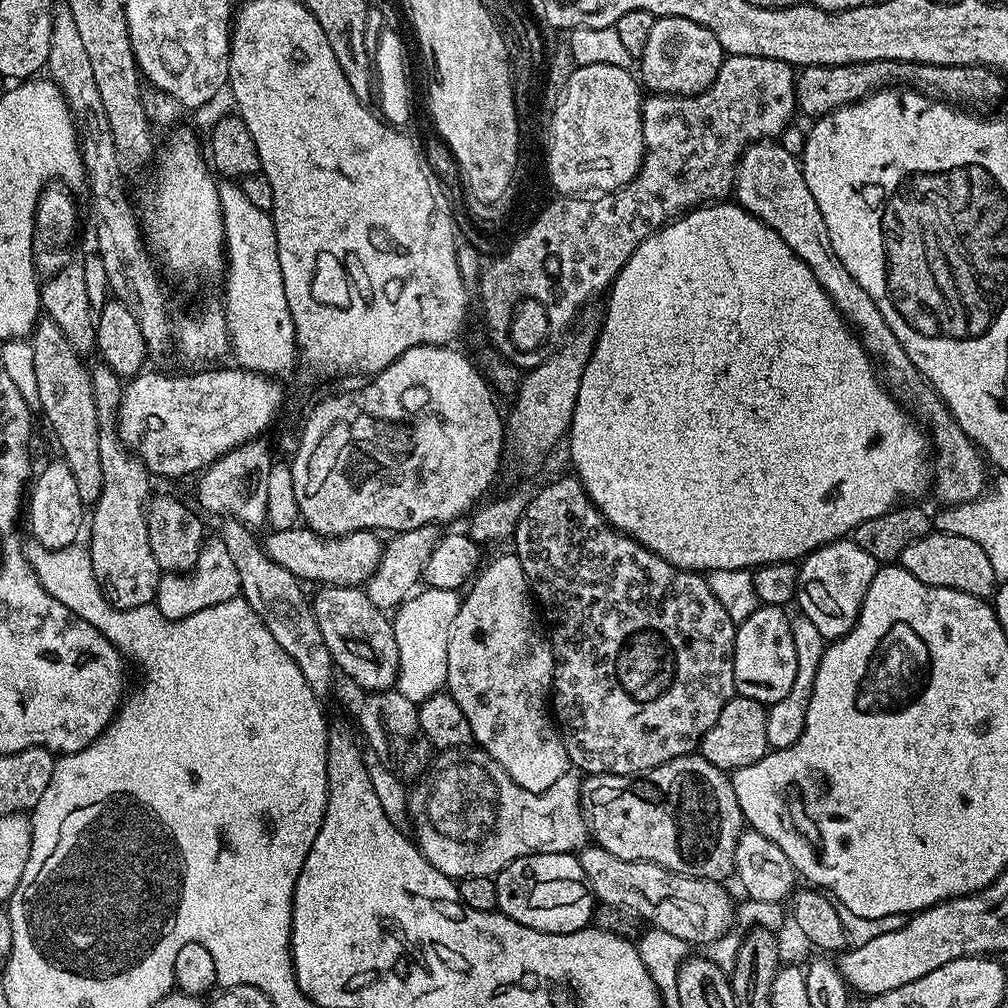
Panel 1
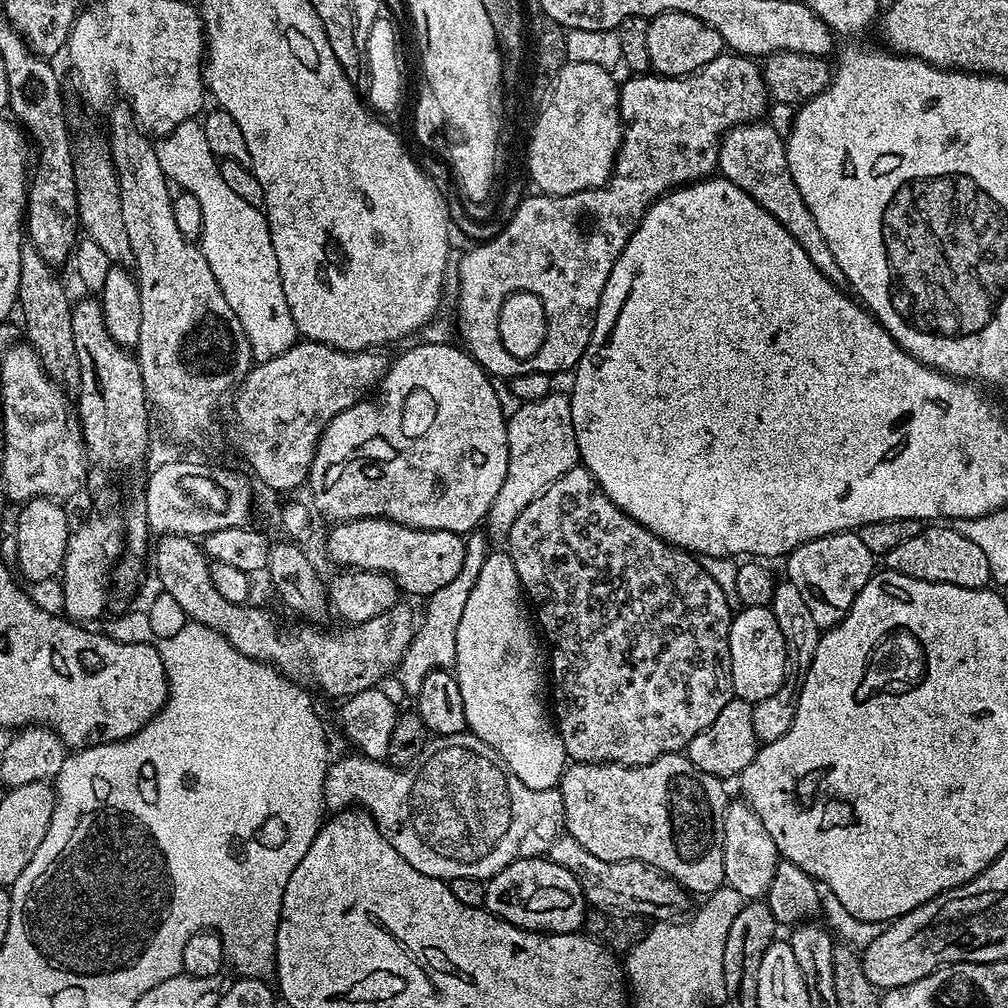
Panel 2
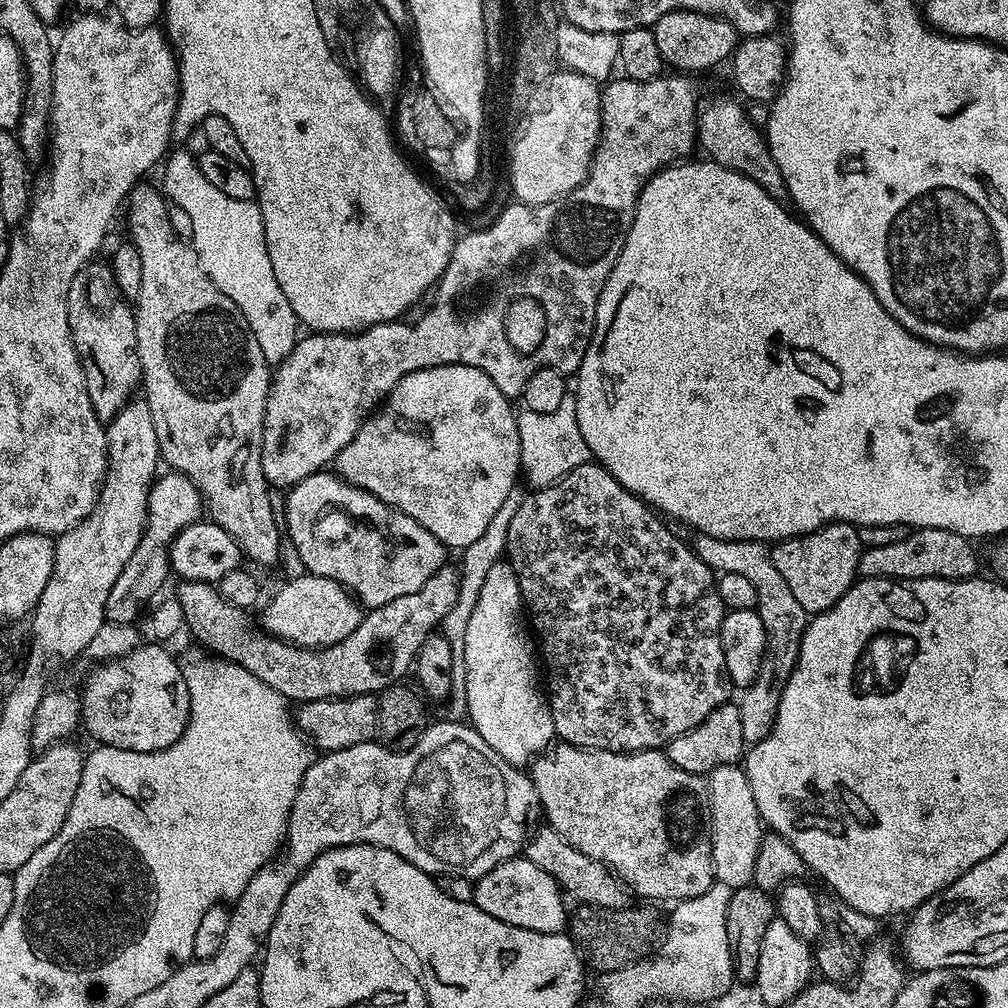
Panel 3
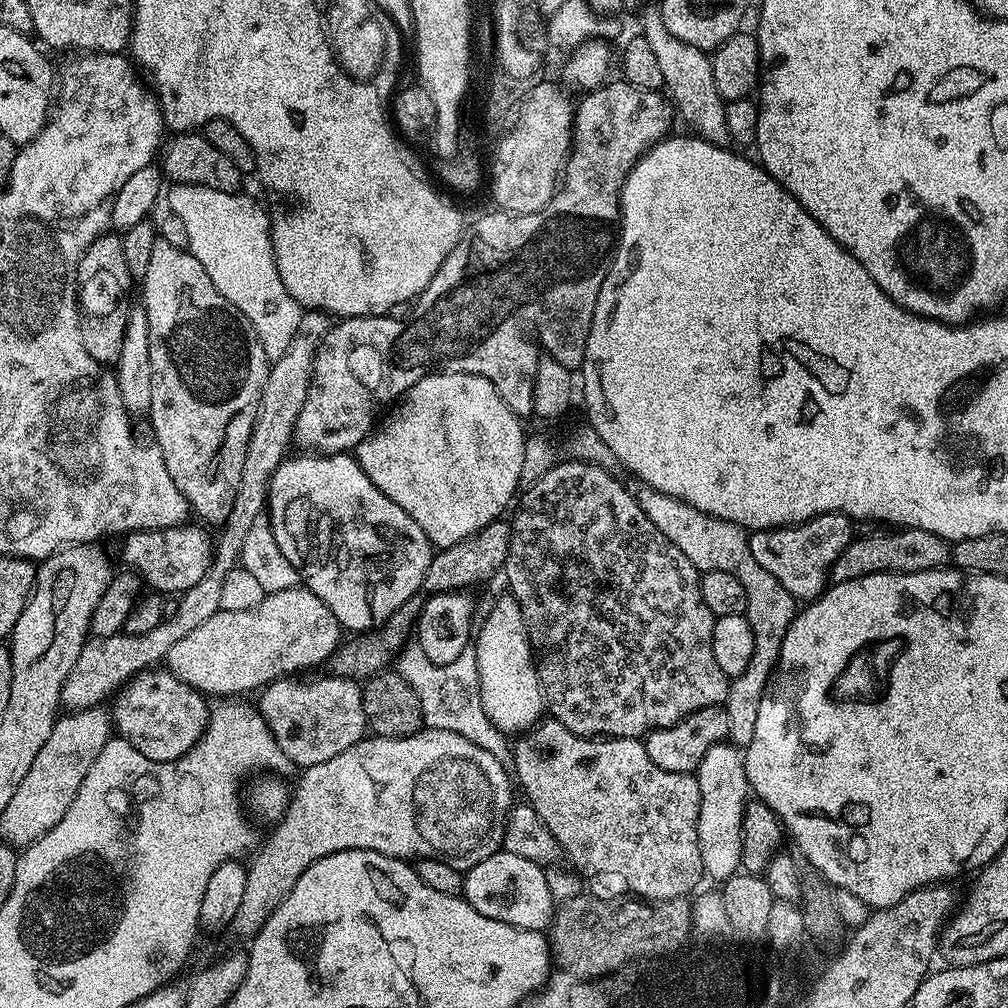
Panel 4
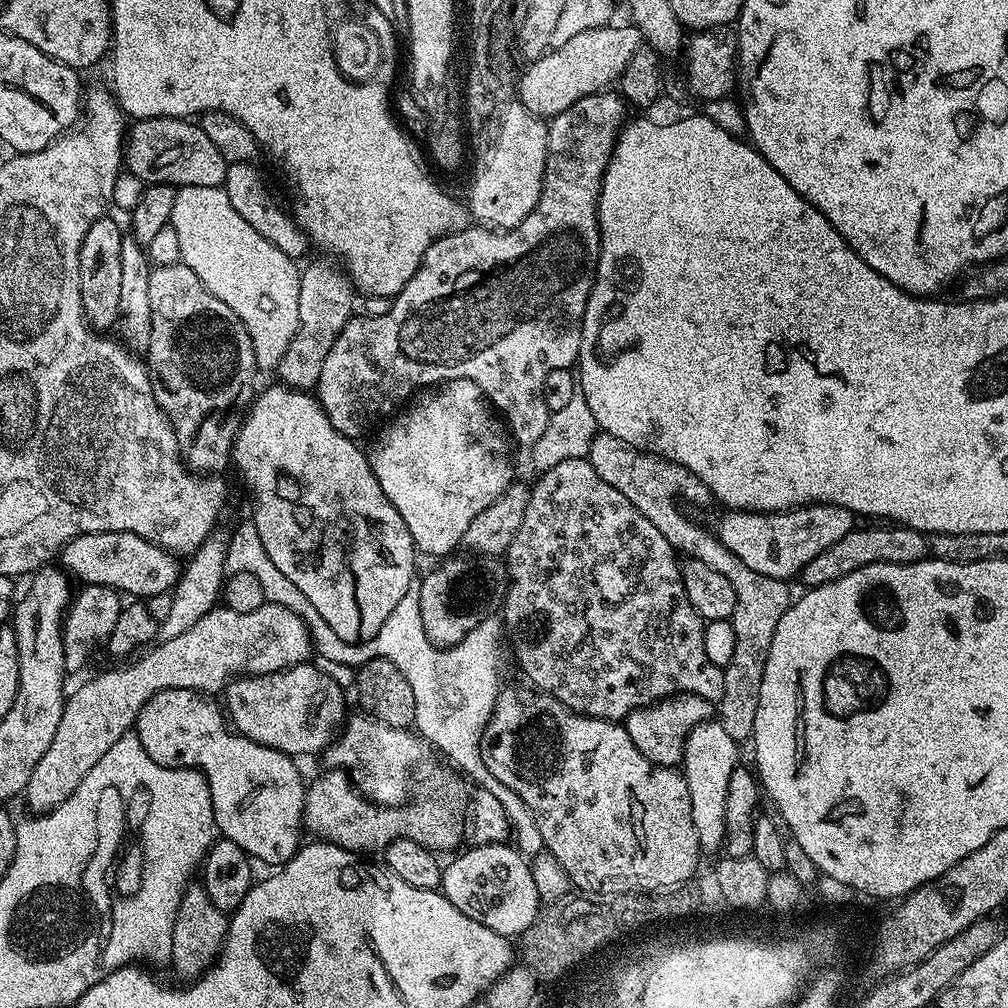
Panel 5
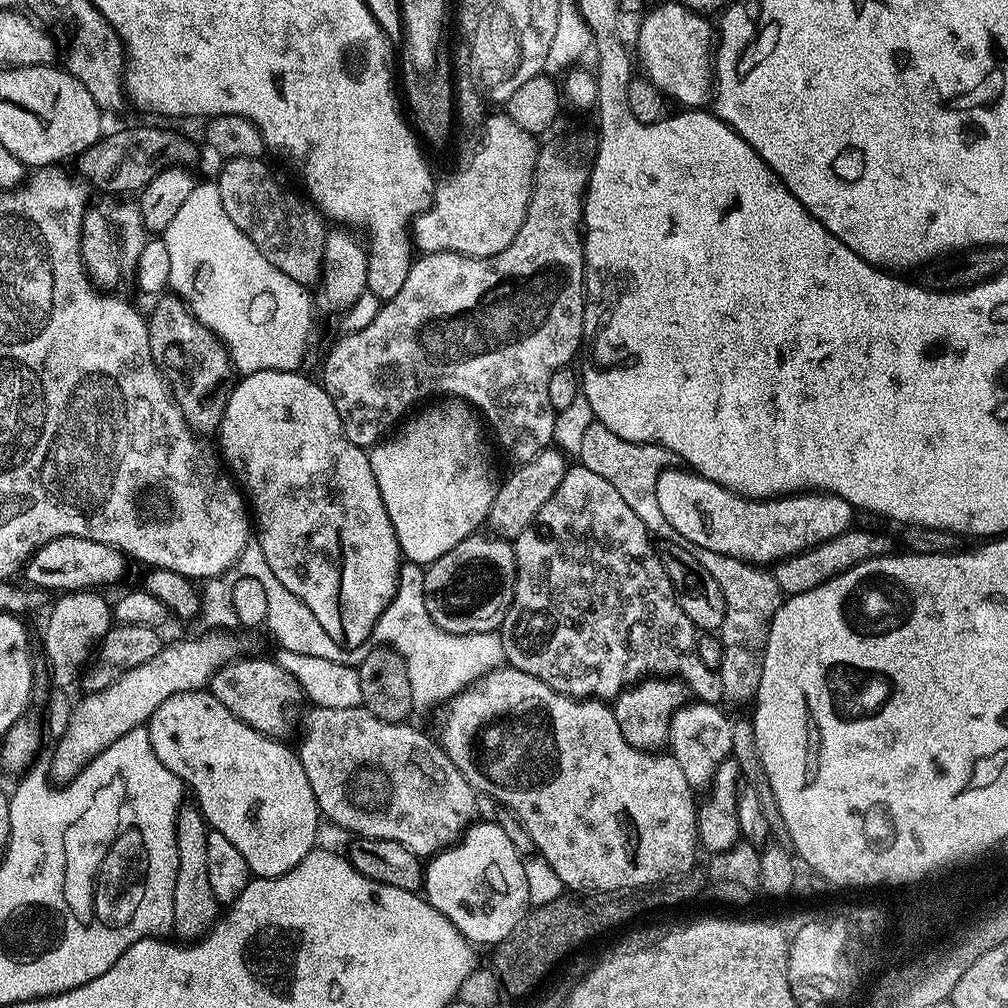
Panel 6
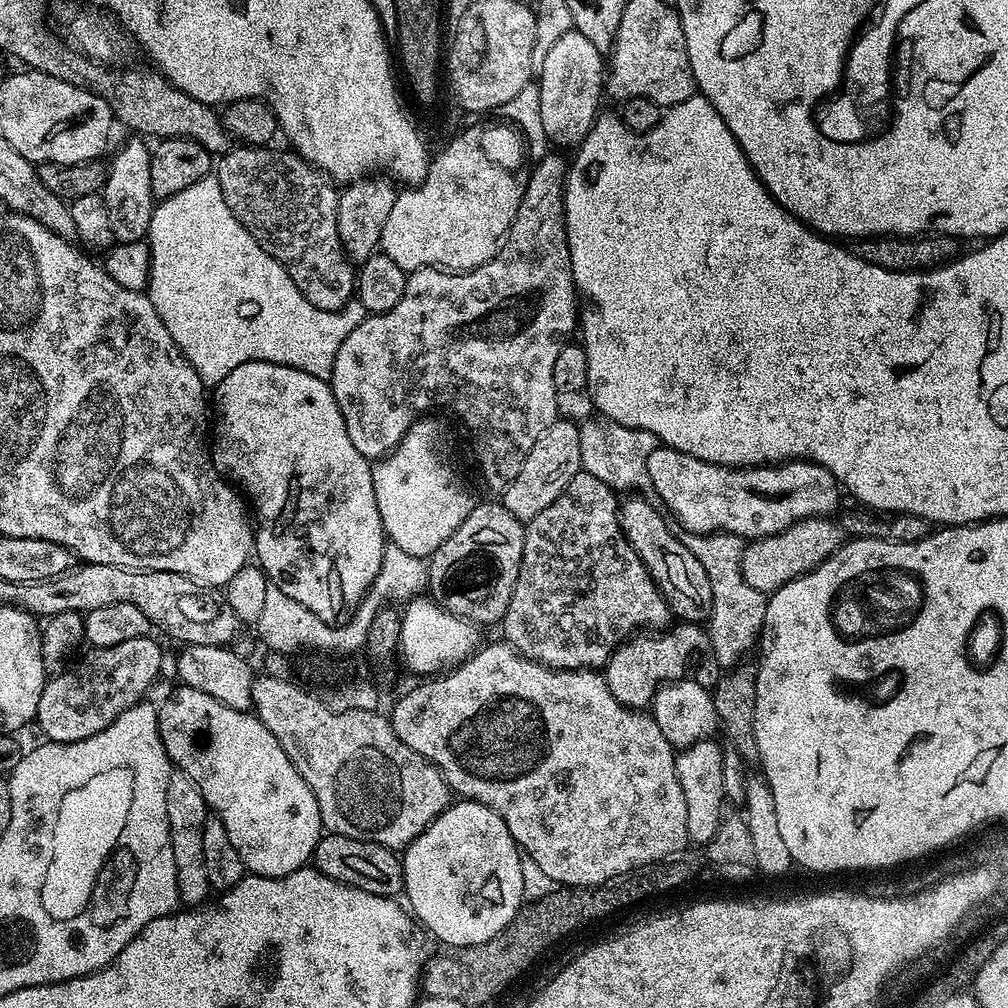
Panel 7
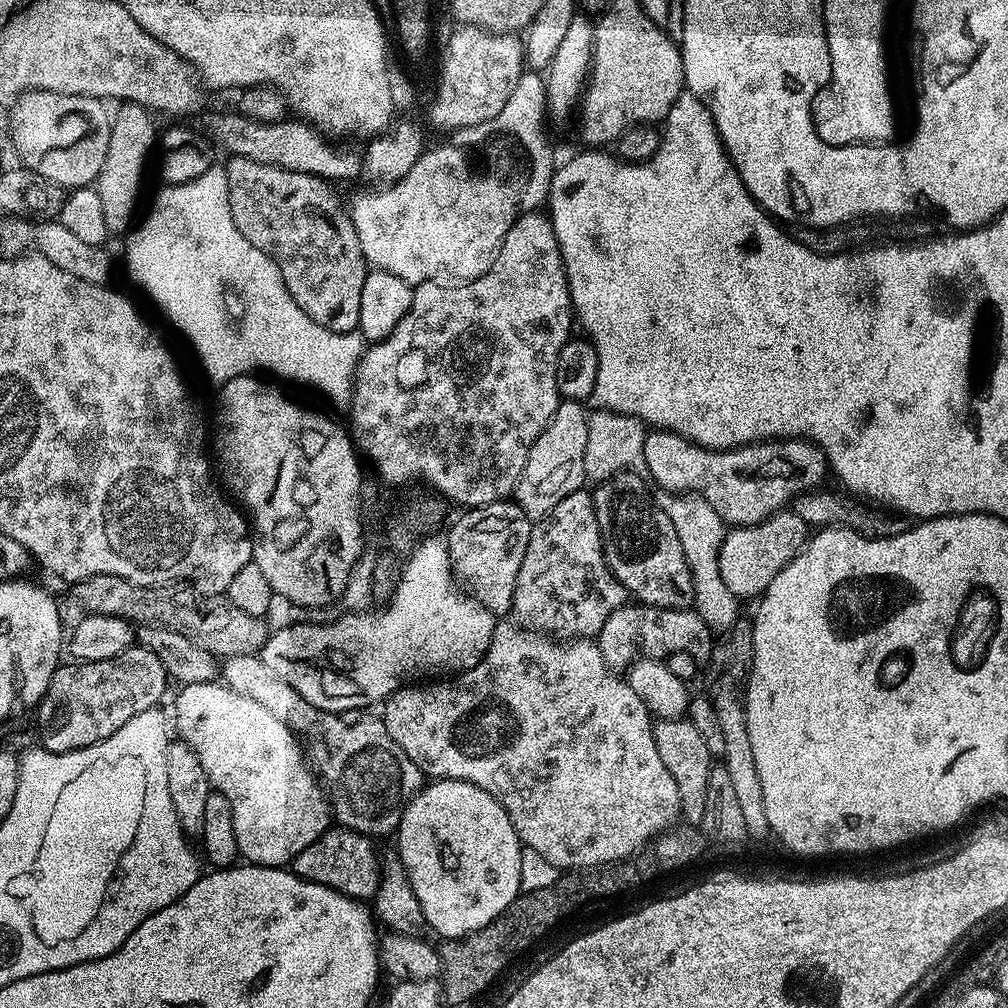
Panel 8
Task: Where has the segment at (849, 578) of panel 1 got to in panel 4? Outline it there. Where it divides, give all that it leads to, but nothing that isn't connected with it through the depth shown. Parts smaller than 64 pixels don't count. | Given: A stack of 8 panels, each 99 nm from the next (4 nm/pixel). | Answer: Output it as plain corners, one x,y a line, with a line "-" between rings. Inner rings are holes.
831,512
787,528
762,528
749,535
750,554
754,554
754,562
774,574
798,602
811,602
829,587
834,562
854,539
852,527
849,517

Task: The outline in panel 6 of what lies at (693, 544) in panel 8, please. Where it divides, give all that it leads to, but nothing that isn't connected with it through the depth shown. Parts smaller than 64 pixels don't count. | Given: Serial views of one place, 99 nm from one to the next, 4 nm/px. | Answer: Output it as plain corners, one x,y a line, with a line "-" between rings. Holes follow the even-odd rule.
692,548
694,558
714,574
714,582
722,586
722,598
726,598
726,618
718,633
722,650
719,674
724,687
724,700
732,704
744,704
755,697
762,682
762,662
766,642
770,634
770,622
782,603
782,593
771,571
763,567
739,560
714,550

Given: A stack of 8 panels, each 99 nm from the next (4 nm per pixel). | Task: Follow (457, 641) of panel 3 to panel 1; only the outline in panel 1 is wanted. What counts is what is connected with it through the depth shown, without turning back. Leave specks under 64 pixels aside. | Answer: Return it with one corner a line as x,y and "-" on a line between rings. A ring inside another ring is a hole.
425,587
421,590
395,609
392,618
399,656
394,688
417,706
447,685
450,628
457,618
462,599
455,589

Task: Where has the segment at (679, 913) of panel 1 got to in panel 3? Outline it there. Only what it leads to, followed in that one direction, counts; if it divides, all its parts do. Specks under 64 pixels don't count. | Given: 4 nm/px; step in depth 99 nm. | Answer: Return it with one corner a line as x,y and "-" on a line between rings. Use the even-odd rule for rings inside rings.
541,826
535,832
536,829
527,837
522,849
523,855
530,862
534,862
534,866
546,870
546,874
553,876
571,899
573,896
574,899
580,900
576,902
589,908
629,907
629,889
624,881
605,864
574,850
574,846
570,846
570,842
566,842
566,838
562,838
562,834
558,834
553,828

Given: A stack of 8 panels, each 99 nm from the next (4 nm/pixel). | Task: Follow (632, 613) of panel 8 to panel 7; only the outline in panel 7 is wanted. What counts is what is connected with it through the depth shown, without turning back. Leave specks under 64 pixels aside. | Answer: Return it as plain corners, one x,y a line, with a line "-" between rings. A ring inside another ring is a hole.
676,622
667,630
652,630
647,634
636,634
616,645
611,658
602,669
610,694
622,702
622,706
644,710
651,705
656,692
664,684
685,679
688,655
695,648
709,647
707,631
696,622

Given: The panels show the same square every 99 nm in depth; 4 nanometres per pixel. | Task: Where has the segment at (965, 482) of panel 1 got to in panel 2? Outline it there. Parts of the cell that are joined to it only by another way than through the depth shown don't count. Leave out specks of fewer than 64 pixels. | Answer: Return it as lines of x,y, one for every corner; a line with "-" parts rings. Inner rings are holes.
764,123
740,124
722,137
719,175
734,182
734,186
746,190
746,194
750,194
750,198
754,198
758,206
774,214
774,218
778,218
778,222
782,222
782,226
790,230
802,250
810,254
810,260
814,262
814,266
818,266
818,270
822,270
831,280
843,281
842,270
838,262
834,262
834,254
830,254
830,246
826,246
826,238
822,235
822,230
818,230
818,222
814,214
810,214
810,206
806,206
802,194
798,194
798,186
794,186
785,137
781,133
779,136
770,125

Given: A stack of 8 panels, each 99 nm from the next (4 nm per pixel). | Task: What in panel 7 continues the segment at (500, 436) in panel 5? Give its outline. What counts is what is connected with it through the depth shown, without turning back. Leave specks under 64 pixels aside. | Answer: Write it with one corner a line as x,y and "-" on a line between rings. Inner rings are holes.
436,418
415,420
396,449
372,464
374,498
378,502
385,537
402,546
406,554
425,558
466,522
474,506
474,499
448,457
444,428
432,419

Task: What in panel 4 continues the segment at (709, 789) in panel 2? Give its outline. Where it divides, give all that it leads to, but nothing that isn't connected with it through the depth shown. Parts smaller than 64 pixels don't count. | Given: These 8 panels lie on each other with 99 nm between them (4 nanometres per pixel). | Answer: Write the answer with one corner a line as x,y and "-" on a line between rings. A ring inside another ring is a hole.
551,718
541,719
540,723
537,724
536,727
528,729
528,731
523,733
523,735
521,735
517,740
520,741
517,742
516,749
514,749
515,744
511,749
511,752
513,751
512,764
514,767
516,767
517,777
515,776
515,779
518,781
518,784
518,779
520,779
520,784
522,787
524,787
525,794
528,795
525,796
527,803
532,805
532,809
536,811
538,818
550,830
550,834
554,834
554,838
558,843
560,843
560,851
566,857
566,860
568,856
569,862
572,863
573,866
576,867
586,879
588,879
587,891
591,893
591,895
603,896
605,898
624,898
631,894
633,897
643,898
651,902
654,900
669,900
670,898
678,898
679,896
688,896
689,894
695,893
697,889
701,887
701,885
699,886
700,880
703,881
705,879
705,875
704,867
702,866
702,850
698,850
698,806
700,805
700,795
698,794
698,782
696,781
696,777
693,775
693,773
671,772
670,770
662,770
662,766
654,766
654,762
650,762
650,754
646,754
643,743
641,743
639,739
631,740
630,738
618,738
617,736
610,736
607,738
601,738
598,736
579,736
570,730
566,730
566,726
562,726
562,722
558,722
557,720

